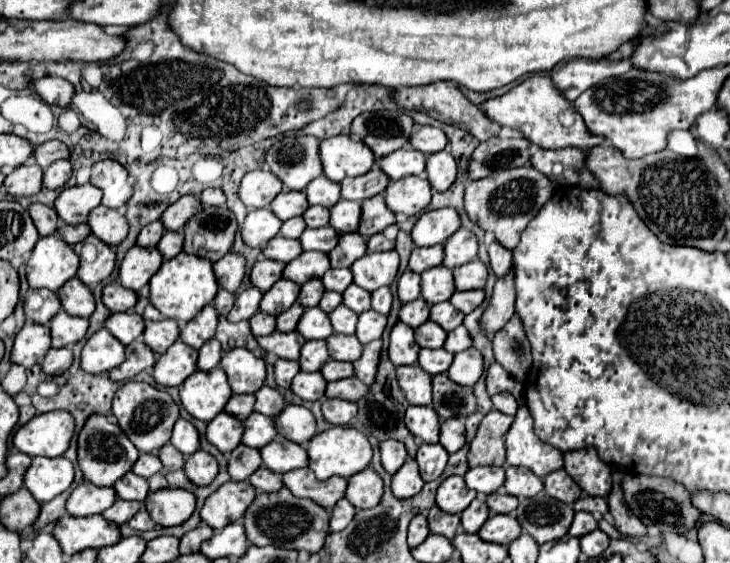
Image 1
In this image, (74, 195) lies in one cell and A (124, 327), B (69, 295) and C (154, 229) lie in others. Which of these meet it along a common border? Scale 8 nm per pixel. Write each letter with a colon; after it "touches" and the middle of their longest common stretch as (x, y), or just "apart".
A: apart
B: apart
C: apart

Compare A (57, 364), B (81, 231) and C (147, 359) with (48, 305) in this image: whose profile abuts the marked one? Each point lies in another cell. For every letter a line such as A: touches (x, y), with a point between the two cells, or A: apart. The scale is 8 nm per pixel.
A: apart
B: apart
C: apart

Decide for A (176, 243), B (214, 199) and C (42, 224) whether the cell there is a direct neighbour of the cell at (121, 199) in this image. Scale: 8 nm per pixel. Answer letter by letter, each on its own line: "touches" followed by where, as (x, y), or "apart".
A: apart
B: apart
C: apart

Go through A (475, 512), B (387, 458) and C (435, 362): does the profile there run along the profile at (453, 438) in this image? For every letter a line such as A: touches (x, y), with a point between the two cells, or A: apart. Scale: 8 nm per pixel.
A: apart
B: apart
C: apart

